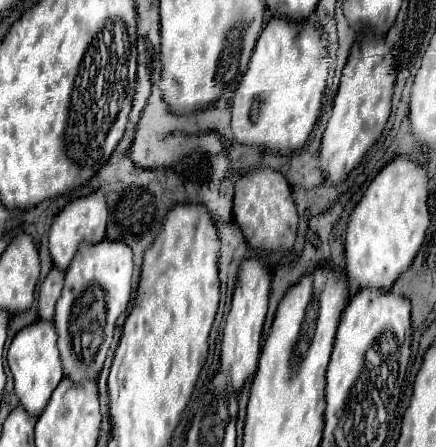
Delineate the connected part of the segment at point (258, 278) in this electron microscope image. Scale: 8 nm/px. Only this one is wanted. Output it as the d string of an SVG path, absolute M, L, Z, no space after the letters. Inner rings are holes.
M257 259L245 261L239 273L239 281L235 285L233 303L225 321L223 343L221 343L221 367L227 373L235 391L241 391L245 381L257 371L257 361L261 353L261 333L269 305L269 287L271 287L271 273Z

